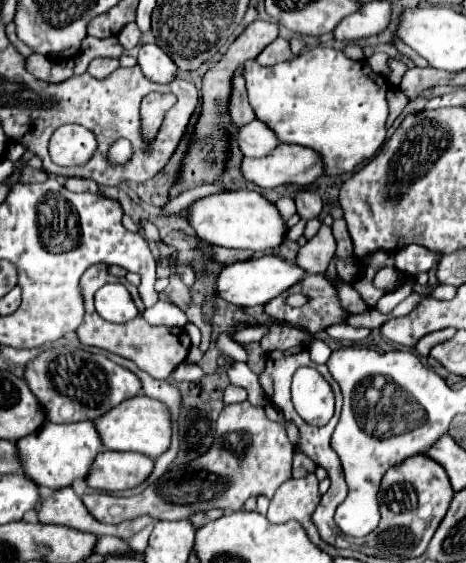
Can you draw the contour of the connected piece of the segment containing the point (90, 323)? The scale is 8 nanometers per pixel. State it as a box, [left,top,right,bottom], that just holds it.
[77,265,191,379]

